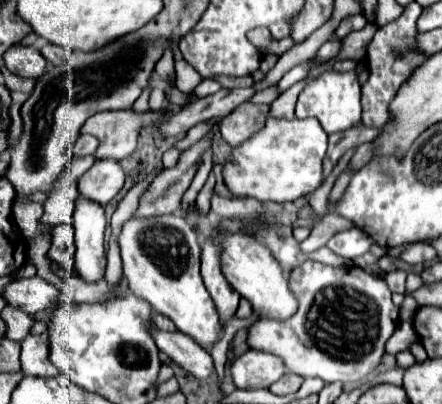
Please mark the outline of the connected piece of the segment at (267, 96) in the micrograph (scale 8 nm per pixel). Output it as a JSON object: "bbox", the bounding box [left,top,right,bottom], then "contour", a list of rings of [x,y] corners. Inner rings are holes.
{"bbox":[248,86,278,104],"contour":[[[270,86],[264,92],[256,92],[248,102],[254,102],[254,104],[272,104],[276,98],[278,98],[278,90],[276,90],[276,86]]]}

